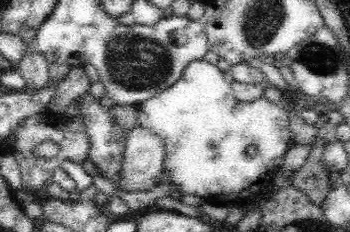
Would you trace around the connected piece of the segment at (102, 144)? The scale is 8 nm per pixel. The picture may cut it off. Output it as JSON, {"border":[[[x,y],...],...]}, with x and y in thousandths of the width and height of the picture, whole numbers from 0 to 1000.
{"border":[[[249,418],[226,504],[249,522],[249,582],[260,599],[254,685],[271,703],[294,763],[311,763],[334,789],[363,616],[363,565],[351,565],[317,513],[317,470],[294,470],[283,427]]]}

